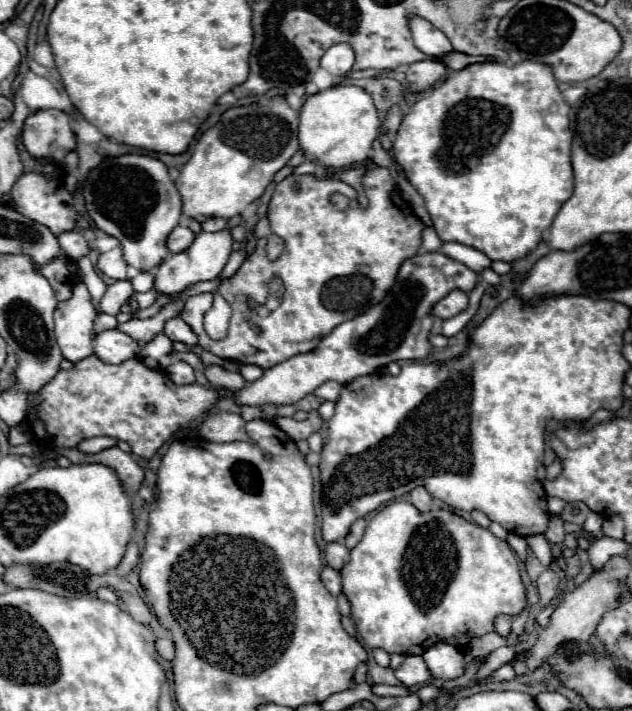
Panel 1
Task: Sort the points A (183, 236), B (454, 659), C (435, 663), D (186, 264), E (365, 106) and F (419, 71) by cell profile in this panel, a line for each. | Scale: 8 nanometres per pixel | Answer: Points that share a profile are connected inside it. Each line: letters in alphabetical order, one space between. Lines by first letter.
A
B C
D
E
F

